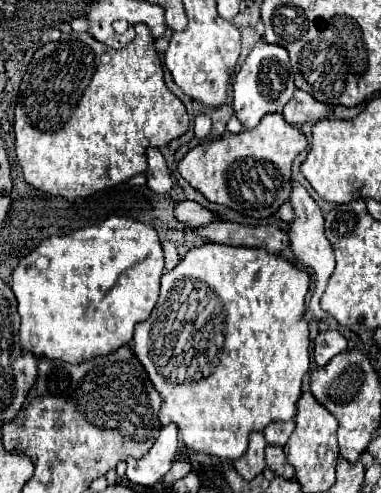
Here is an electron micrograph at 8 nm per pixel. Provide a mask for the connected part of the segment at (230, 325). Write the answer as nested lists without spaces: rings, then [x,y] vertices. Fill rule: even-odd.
[[[214,242],[192,248],[174,270],[162,276],[162,290],[158,304],[154,306],[150,318],[140,326],[136,326],[130,346],[144,364],[148,378],[160,392],[162,408],[158,420],[164,426],[170,422],[178,426],[180,440],[186,446],[186,450],[204,452],[220,460],[238,460],[240,456],[244,456],[248,448],[250,432],[262,432],[272,422],[288,422],[296,416],[296,402],[302,392],[302,380],[310,370],[310,332],[304,316],[304,298],[308,292],[308,282],[310,282],[310,274],[304,268],[296,268],[292,262],[288,262],[278,254],[268,254],[266,250],[256,250],[256,248],[232,248]]]

